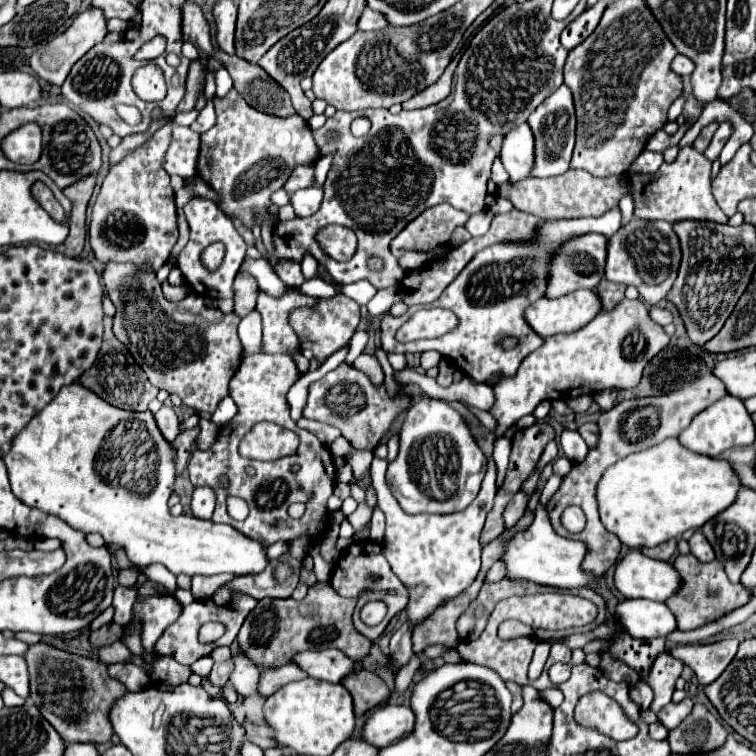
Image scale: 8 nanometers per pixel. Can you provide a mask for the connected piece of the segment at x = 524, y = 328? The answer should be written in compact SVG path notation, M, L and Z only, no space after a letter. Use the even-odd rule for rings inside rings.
M614 207L602 217L588 217L588 219L562 219L544 223L538 229L538 237L534 243L496 243L480 251L462 271L460 275L446 287L446 291L432 303L432 307L442 307L454 311L458 317L458 325L436 339L420 339L412 343L398 343L394 339L398 327L406 321L402 317L394 317L390 313L384 315L380 325L382 345L384 351L394 353L424 353L424 351L438 351L444 357L452 359L456 367L466 371L478 383L490 383L492 377L514 377L522 359L542 345L542 337L536 335L524 319L524 309L544 297L546 291L546 277L548 277L548 263L550 251L556 249L560 243L576 237L580 233L600 233L600 235L614 235L620 229L622 211ZM502 337L514 337L518 341L512 349L502 349Z

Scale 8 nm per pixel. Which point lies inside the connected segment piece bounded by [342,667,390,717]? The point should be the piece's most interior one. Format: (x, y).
(367, 689)

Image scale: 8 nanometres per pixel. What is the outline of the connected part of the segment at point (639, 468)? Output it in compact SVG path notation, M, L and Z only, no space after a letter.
M664 439L608 467L598 481L596 501L602 525L626 547L636 549L656 547L692 527L702 527L734 503L738 489L740 481L730 463L692 453L678 439Z

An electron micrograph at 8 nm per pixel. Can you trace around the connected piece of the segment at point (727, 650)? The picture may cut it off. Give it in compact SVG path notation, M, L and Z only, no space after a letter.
M724 639L718 643L702 645L702 643L686 643L668 649L670 655L674 655L678 661L688 665L698 679L698 685L710 685L716 681L722 671L730 665L738 651L738 639Z

